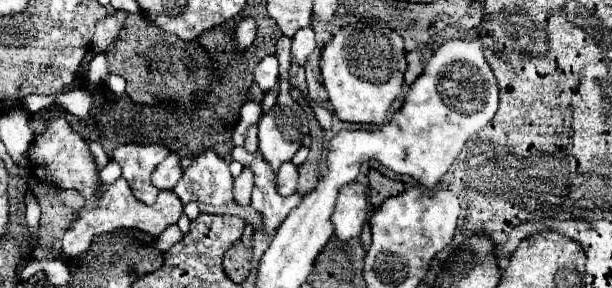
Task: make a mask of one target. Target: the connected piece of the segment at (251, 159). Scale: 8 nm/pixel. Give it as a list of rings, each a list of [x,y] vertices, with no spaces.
[[[234,148],[231,157],[233,161],[238,161],[244,166],[250,164],[250,168],[254,170],[252,208],[262,216],[262,232],[266,236],[274,234],[278,224],[282,224],[282,220],[290,214],[290,210],[300,204],[304,194],[292,194],[288,198],[280,196],[276,190],[274,172],[266,168],[266,162],[262,160],[262,156],[258,156],[258,152],[250,154],[244,148]]]

